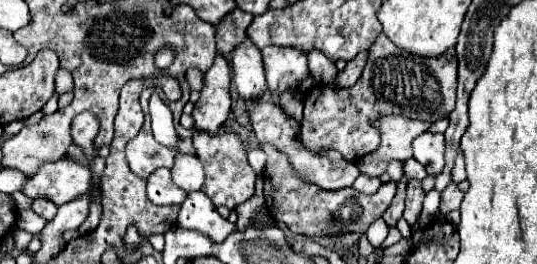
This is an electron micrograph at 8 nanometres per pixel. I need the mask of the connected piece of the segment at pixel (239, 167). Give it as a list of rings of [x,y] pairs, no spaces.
[[[193,131],[193,145],[197,149],[199,161],[205,167],[205,185],[201,187],[201,191],[205,191],[211,197],[215,207],[227,205],[229,209],[233,209],[235,205],[247,201],[253,195],[255,173],[247,163],[247,151],[237,133],[207,135],[205,131]]]

